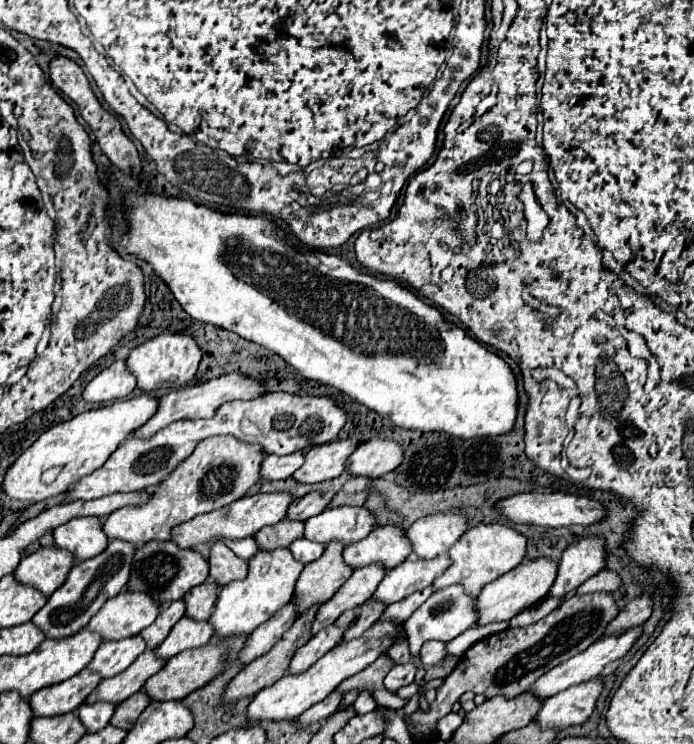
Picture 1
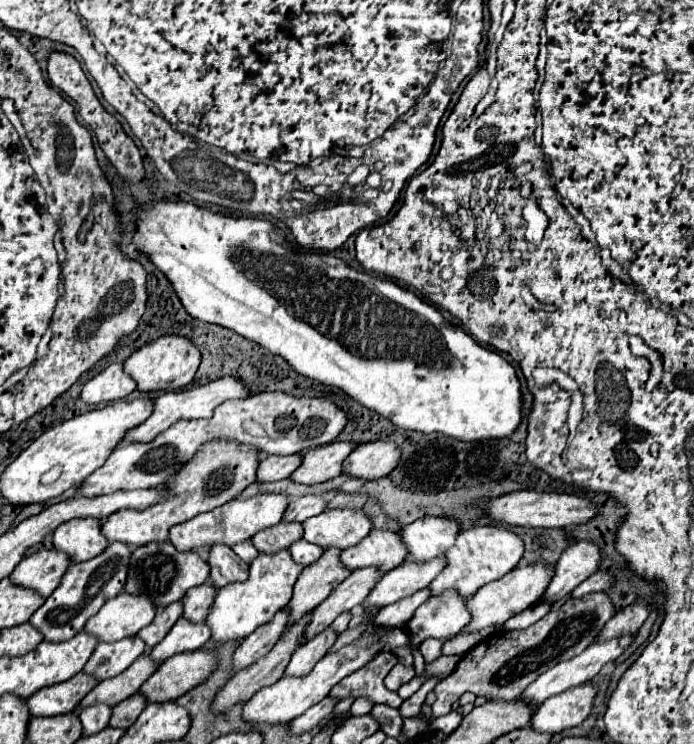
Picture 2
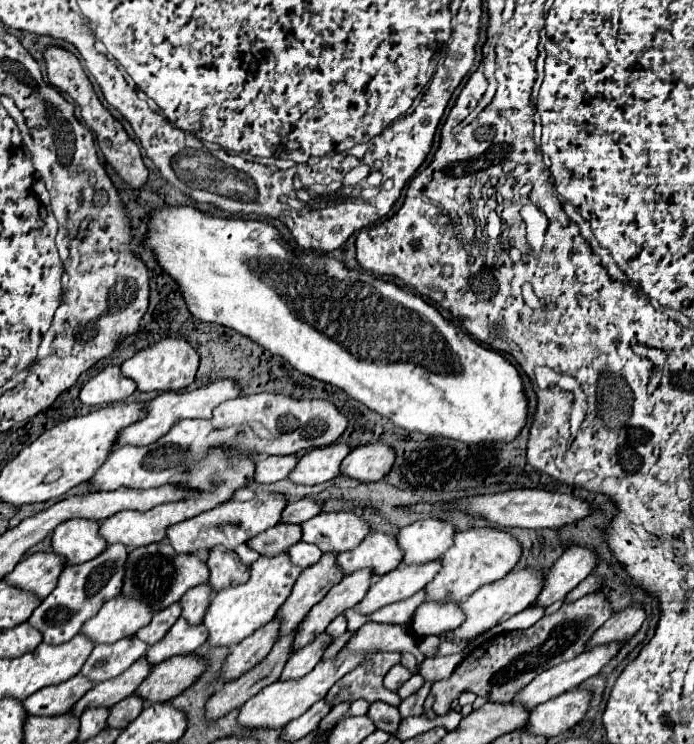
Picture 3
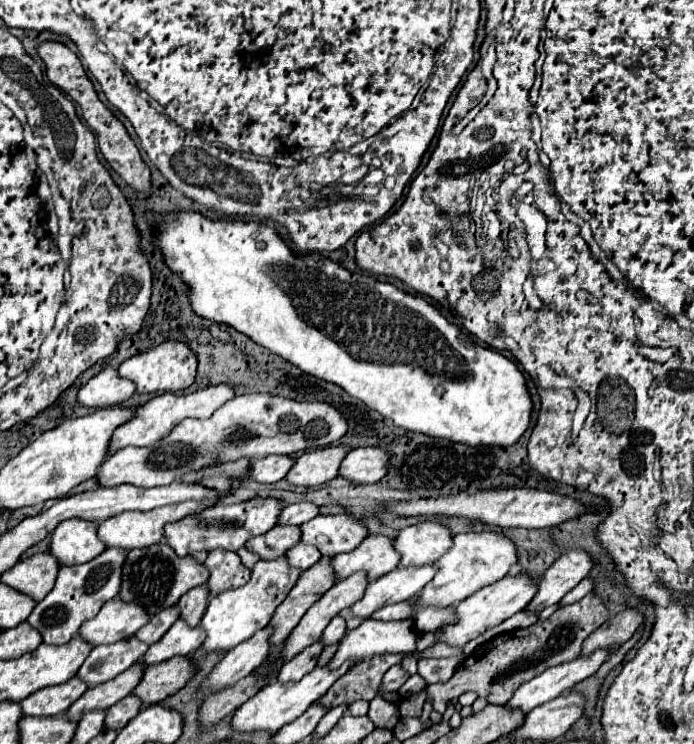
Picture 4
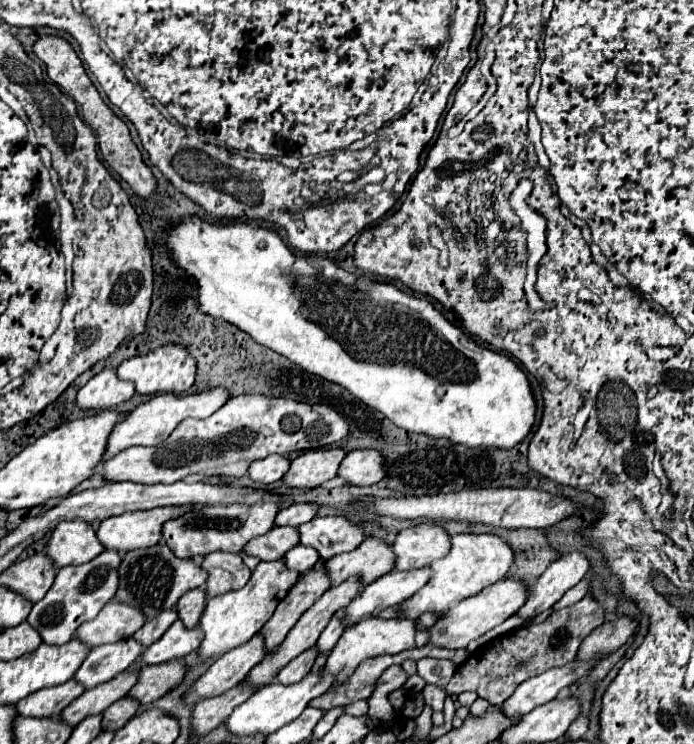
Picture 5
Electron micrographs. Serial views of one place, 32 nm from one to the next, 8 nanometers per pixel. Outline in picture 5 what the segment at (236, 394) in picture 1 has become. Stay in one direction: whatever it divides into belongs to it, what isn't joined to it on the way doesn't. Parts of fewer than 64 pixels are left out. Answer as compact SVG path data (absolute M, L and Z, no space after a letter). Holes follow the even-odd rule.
M210 388L210 390L204 390L204 392L196 392L196 394L186 394L186 396L158 394L152 400L148 400L146 404L140 404L132 414L128 414L122 422L116 424L116 428L112 430L112 434L108 438L104 460L116 456L120 450L128 448L128 446L134 446L134 444L158 446L172 434L172 430L184 418L206 418L206 416L214 414L220 406L224 406L228 398L230 398L230 394L226 394L226 390L222 390L222 388Z

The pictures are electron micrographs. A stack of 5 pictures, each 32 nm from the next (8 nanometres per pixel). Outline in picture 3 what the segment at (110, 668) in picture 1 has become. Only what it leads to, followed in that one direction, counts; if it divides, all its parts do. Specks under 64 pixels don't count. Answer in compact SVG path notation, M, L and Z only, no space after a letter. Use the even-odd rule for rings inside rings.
M136 636L122 638L114 644L96 644L90 658L82 666L82 674L94 684L116 678L146 654L146 644Z

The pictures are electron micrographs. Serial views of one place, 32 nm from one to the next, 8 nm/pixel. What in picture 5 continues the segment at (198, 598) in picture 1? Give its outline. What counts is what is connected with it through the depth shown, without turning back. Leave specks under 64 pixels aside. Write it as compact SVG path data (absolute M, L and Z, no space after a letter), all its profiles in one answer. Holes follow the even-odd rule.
M202 586L186 592L178 600L176 608L178 608L180 620L186 624L186 628L196 628L198 626L198 618L202 616L204 606L206 606L206 590Z

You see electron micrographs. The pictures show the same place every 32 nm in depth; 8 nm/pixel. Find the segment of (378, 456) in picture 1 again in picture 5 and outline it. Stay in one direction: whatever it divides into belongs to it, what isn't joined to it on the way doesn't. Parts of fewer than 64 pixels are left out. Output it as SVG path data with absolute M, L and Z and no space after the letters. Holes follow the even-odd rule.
M352 450L346 454L338 468L338 476L342 476L348 484L354 486L372 486L384 478L382 454L378 450Z

